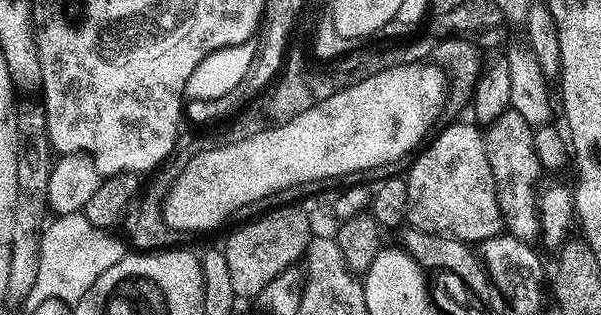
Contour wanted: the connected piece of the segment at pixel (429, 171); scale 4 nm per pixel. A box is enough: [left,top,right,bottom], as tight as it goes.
[407,123,503,246]

